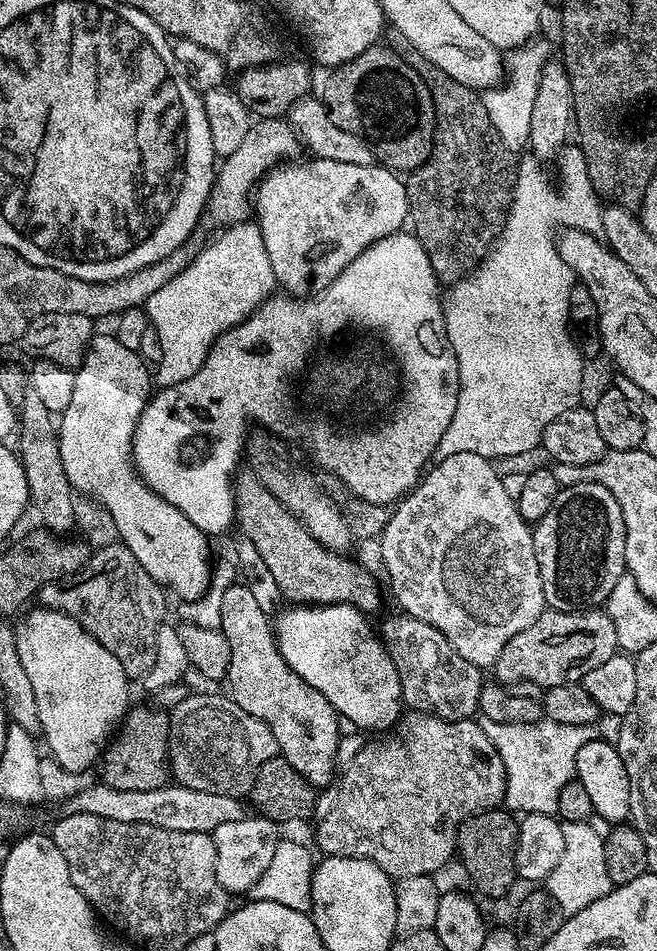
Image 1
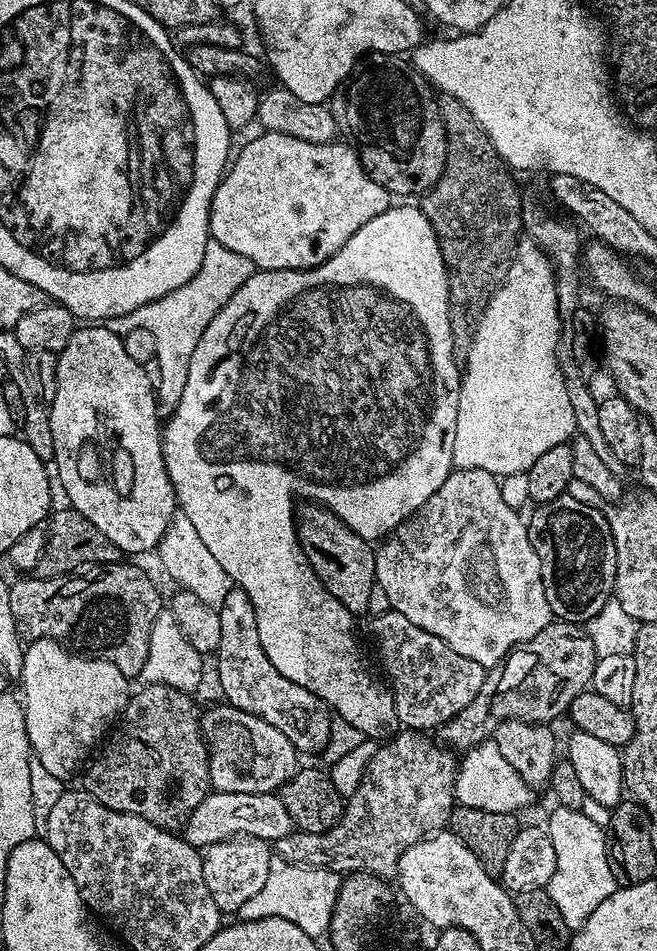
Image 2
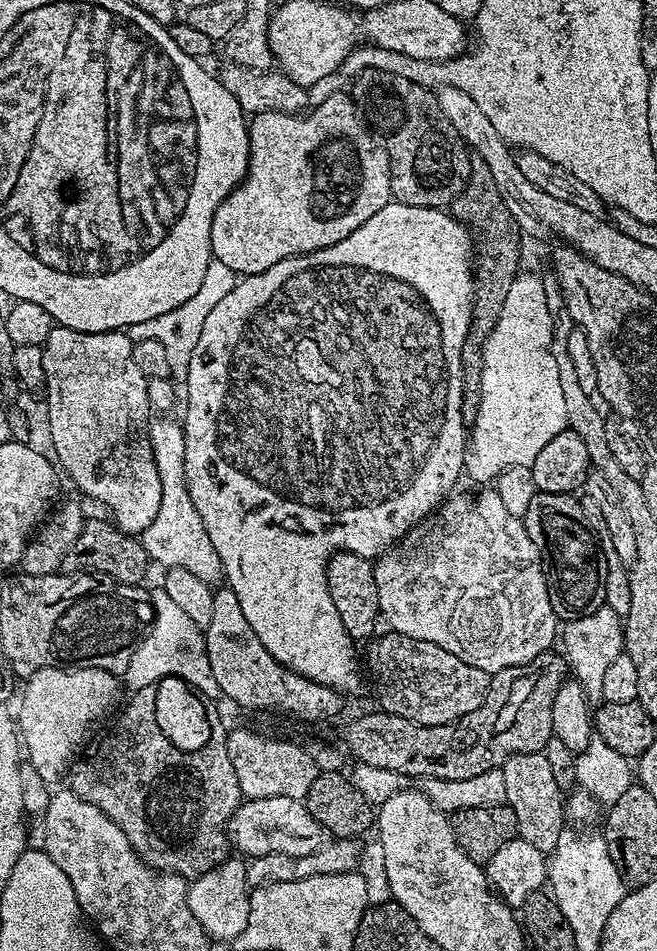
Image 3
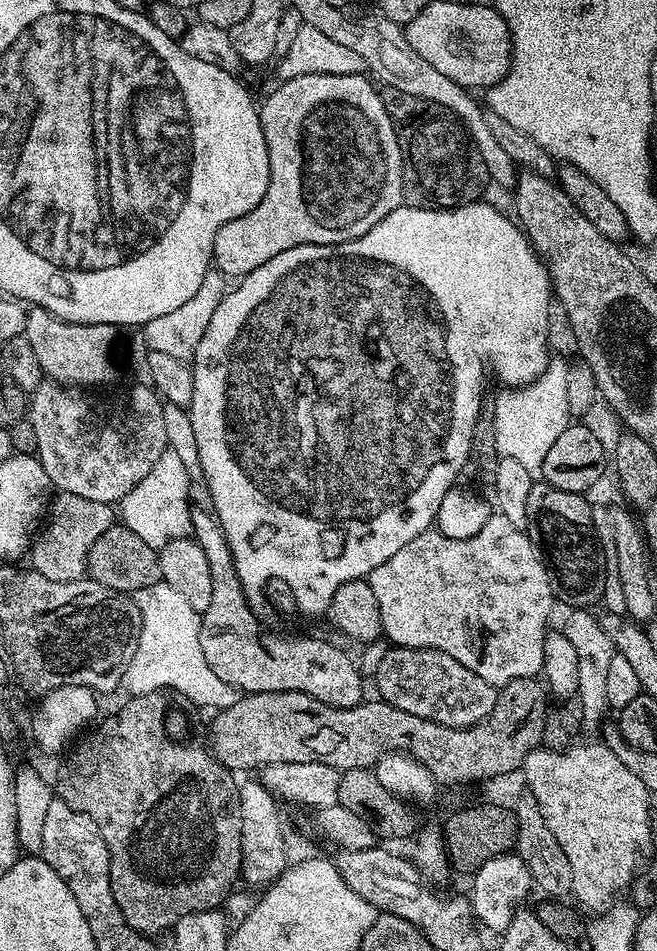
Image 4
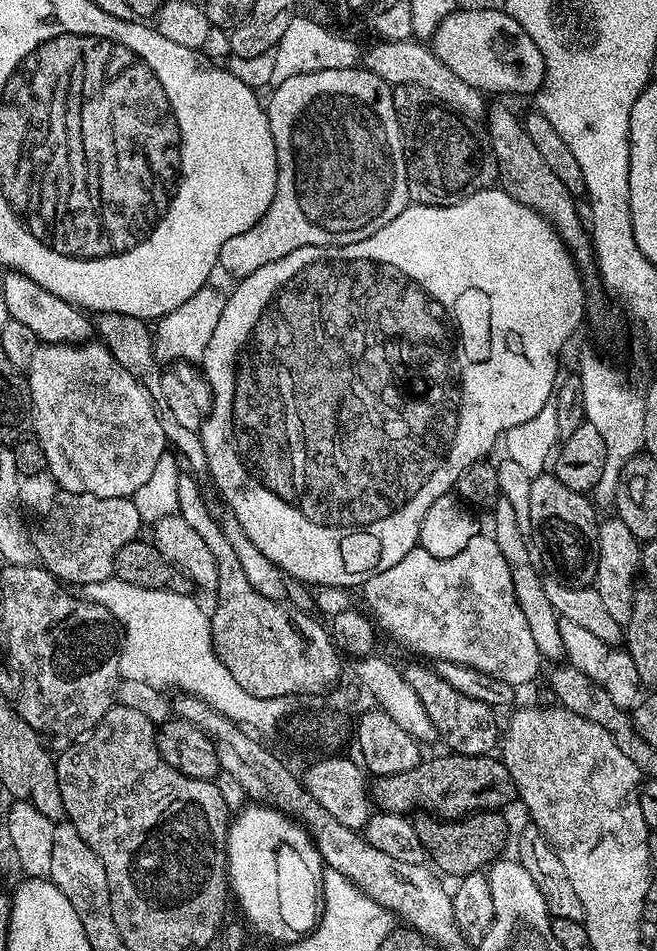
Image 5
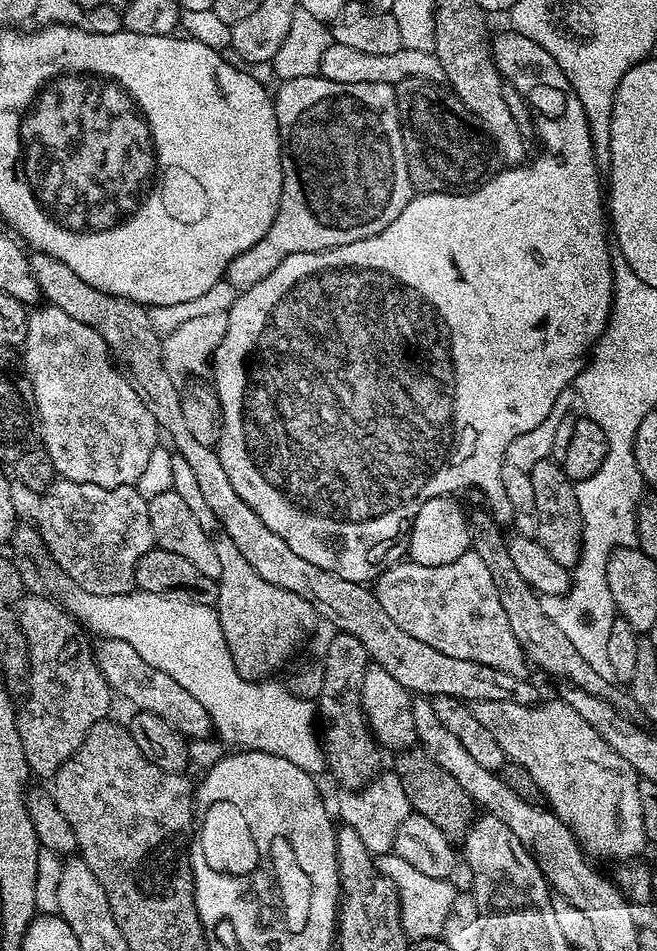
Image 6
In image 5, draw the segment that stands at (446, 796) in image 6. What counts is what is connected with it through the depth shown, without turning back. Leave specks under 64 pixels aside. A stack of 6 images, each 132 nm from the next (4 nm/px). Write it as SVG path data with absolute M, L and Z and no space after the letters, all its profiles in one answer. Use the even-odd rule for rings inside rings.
M496 810L473 812L462 820L442 820L435 814L420 814L412 820L412 825L427 859L433 860L431 863L437 869L464 868L463 871L469 873L487 869L503 853L500 851L508 840L508 824L500 816L503 815Z

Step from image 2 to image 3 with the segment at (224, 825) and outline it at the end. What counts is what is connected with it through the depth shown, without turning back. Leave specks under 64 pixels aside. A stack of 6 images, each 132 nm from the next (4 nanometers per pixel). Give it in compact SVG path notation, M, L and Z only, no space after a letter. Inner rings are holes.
M258 798L245 799L232 811L226 829L231 847L236 848L241 857L251 858L262 854L290 854L305 856L314 854L326 842L326 833L310 814L304 800L294 798Z

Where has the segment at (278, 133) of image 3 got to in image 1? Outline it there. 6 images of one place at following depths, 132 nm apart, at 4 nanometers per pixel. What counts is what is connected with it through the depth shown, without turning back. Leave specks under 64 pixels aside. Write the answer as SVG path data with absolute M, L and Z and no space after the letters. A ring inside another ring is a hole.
M300 158L295 162L284 162L273 168L260 181L254 192L254 212L255 215L256 212L260 215L258 227L262 234L262 242L266 242L266 254L270 254L270 262L274 266L276 283L285 293L297 298L308 298L313 294L323 292L325 288L330 286L330 282L334 282L334 278L338 278L338 274L342 274L342 270L346 270L346 266L350 266L350 262L354 262L354 258L358 258L358 254L362 254L374 242L401 231L408 220L408 195L404 189L405 181L397 173L393 172L391 168L383 166L354 166L350 162L330 162L329 160L318 160L315 158L304 159Z

